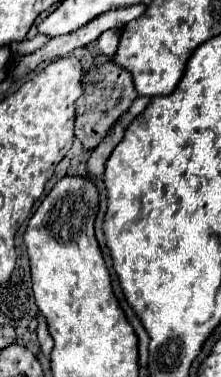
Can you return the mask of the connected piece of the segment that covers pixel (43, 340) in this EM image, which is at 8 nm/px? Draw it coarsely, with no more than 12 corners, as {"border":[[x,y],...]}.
{"border":[[39,314],[36,335],[42,353],[52,351],[52,337],[46,329],[45,318]]}

